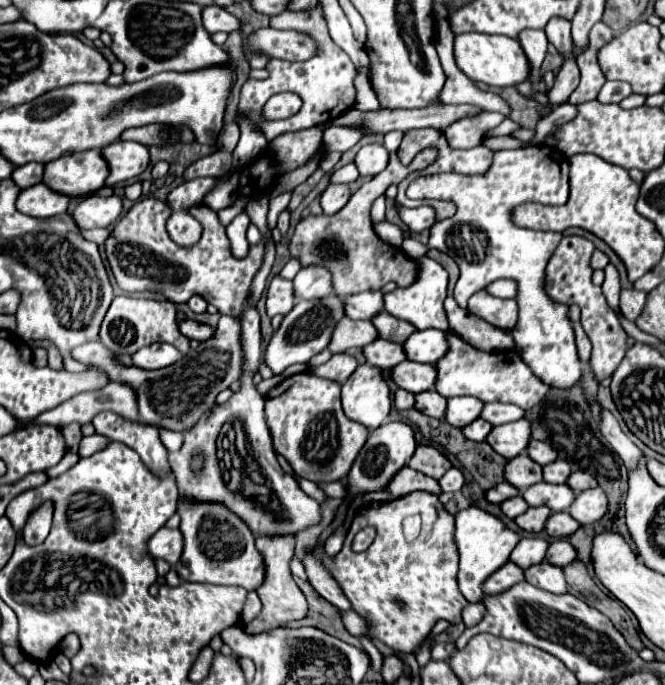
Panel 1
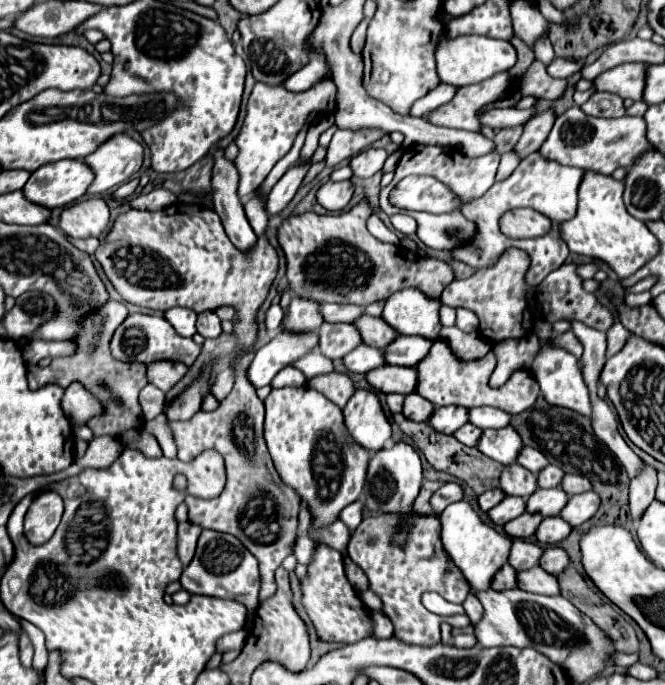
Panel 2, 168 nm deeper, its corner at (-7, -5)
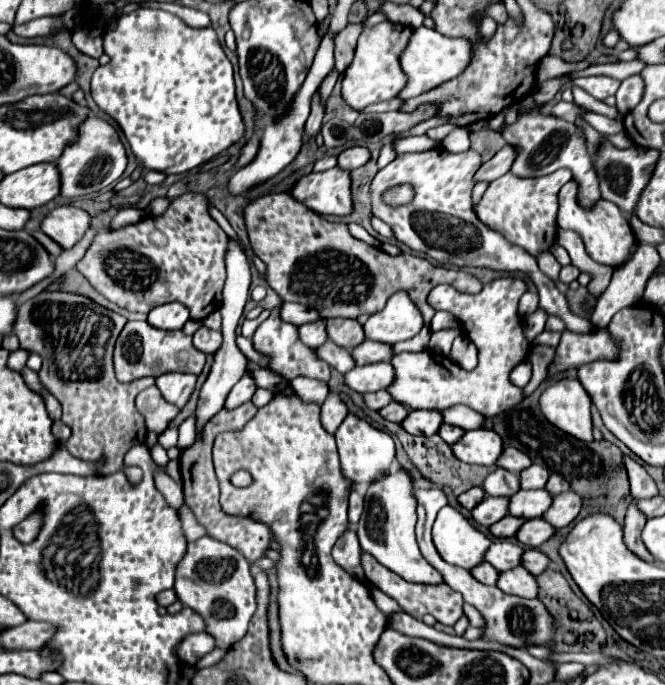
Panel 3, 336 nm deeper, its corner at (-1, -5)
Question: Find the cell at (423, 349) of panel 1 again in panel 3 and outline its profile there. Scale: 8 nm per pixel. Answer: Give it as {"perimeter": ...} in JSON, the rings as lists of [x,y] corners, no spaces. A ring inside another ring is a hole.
{"perimeter":[[[365,340],[357,348],[351,350],[351,356],[353,356],[357,366],[385,362],[385,360],[391,360],[391,346],[389,344],[381,344],[381,342]]]}

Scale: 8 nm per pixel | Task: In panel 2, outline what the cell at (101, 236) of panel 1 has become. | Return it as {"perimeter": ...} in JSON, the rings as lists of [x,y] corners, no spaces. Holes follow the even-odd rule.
{"perimeter":[[[87,238],[87,240],[73,240],[73,244],[79,248],[79,250],[87,250],[91,256],[95,254],[95,250],[99,248],[99,244],[101,244],[101,240],[99,238]]]}

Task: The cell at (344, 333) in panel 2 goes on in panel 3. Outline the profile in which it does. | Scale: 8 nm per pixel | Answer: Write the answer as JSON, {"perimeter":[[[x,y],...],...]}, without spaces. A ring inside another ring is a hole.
{"perimeter":[[[315,320],[313,324],[301,324],[299,326],[299,340],[309,346],[309,348],[317,348],[327,340],[327,332],[325,332],[325,322],[323,320]]]}

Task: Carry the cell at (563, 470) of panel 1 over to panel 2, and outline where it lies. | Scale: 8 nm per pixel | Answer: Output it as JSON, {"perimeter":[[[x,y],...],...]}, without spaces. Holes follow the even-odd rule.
{"perimeter":[[[547,466],[539,472],[539,488],[557,488],[561,486],[561,480],[563,480],[565,472],[557,466]]]}

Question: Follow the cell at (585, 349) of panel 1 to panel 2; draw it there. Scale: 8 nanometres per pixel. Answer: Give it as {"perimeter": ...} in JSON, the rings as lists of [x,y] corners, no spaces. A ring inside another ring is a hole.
{"perimeter":[[[571,330],[565,332],[565,334],[561,334],[561,336],[557,336],[557,338],[553,338],[553,344],[569,350],[575,358],[581,358],[581,354],[583,354],[583,346],[579,344],[579,338]]]}

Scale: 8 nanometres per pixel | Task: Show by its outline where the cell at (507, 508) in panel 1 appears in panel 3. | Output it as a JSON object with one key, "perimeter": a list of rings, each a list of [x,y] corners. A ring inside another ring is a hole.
{"perimeter":[[[485,496],[473,510],[471,510],[471,516],[477,524],[481,526],[491,526],[495,524],[497,520],[501,520],[503,516],[507,516],[507,504],[509,504],[509,498],[491,498],[491,496]]]}

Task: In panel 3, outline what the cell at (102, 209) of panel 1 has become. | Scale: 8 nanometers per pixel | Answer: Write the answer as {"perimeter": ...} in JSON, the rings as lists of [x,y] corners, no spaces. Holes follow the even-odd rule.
{"perimeter":[[[59,206],[51,210],[41,222],[41,230],[49,234],[49,238],[55,240],[63,250],[73,248],[89,226],[91,216],[75,206]]]}

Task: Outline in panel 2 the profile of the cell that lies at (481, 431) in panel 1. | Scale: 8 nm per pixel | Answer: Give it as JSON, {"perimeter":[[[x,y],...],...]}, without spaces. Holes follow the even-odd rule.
{"perimeter":[[[465,424],[455,432],[455,438],[461,440],[465,446],[477,446],[481,434],[483,434],[481,428],[475,428],[473,424]]]}

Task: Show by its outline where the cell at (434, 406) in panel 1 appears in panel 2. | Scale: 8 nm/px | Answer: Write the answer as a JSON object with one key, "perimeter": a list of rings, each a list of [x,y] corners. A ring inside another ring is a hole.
{"perimeter":[[[417,392],[405,396],[405,406],[403,406],[403,414],[415,422],[427,422],[431,418],[431,412],[435,412],[435,406],[421,398]]]}

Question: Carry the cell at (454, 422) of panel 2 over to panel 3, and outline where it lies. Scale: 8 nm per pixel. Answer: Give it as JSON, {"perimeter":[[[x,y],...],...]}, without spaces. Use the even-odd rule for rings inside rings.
{"perimeter":[[[411,410],[401,422],[401,426],[413,436],[433,436],[441,424],[443,420],[437,410]]]}

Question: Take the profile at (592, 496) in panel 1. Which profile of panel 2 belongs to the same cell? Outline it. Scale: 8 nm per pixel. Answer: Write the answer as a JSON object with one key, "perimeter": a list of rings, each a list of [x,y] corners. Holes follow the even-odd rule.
{"perimeter":[[[583,492],[583,494],[571,496],[567,506],[561,510],[561,518],[571,526],[581,526],[583,522],[595,516],[595,512],[599,510],[599,502],[601,498],[597,492]]]}

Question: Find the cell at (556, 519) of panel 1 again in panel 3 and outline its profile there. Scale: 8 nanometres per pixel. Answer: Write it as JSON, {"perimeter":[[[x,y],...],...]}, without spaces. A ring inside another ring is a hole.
{"perimeter":[[[533,518],[533,520],[525,520],[523,526],[517,530],[515,538],[529,548],[537,548],[541,546],[545,540],[549,540],[553,536],[553,526],[549,522],[545,522],[543,518]]]}

